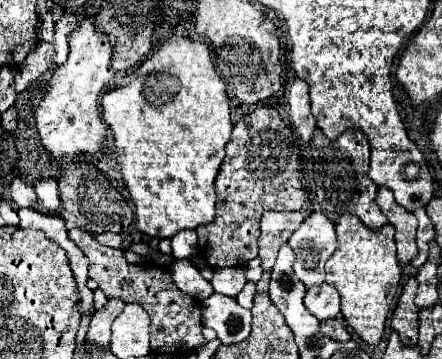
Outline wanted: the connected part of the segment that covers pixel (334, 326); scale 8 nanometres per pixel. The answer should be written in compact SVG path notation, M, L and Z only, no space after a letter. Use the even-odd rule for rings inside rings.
M327 320L327 322L321 322L319 326L319 332L331 340L337 340L337 342L347 342L351 338L351 334L347 332L347 326L343 320Z

